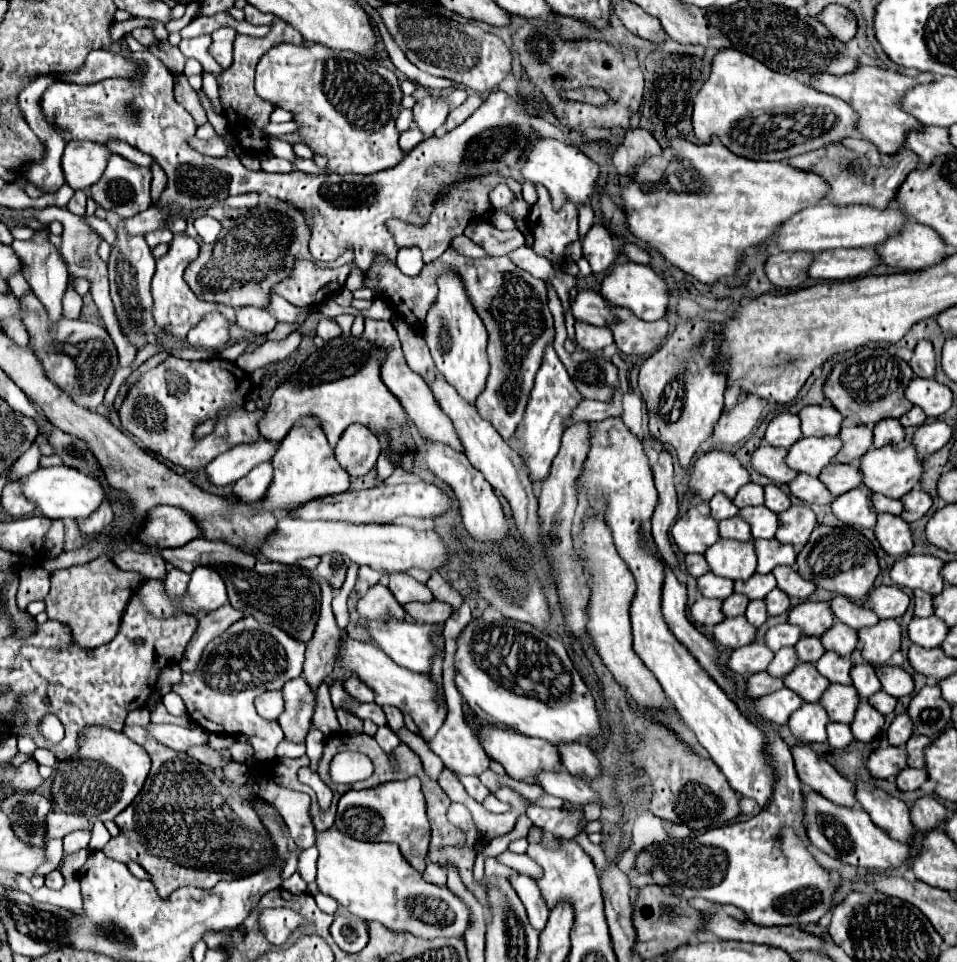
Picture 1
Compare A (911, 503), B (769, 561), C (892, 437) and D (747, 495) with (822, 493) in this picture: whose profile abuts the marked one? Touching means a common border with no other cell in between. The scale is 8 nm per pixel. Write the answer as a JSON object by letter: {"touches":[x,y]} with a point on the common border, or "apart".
{"A":"apart","B":"apart","C":"apart","D":"apart"}

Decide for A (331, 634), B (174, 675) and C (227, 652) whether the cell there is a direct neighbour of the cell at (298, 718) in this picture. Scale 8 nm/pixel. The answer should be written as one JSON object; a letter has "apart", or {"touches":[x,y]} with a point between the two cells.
{"A":{"touches":[307,682]},"B":"apart","C":{"touches":[281,729]}}

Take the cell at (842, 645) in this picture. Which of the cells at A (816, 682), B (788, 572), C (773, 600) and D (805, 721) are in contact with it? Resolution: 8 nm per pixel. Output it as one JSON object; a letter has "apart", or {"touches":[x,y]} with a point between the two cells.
{"A":"apart","B":"apart","C":"apart","D":"apart"}

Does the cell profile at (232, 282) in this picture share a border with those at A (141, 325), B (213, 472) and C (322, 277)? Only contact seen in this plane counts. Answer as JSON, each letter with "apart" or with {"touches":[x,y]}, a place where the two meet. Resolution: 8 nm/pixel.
{"A":"apart","B":"apart","C":{"touches":[288,275]}}

